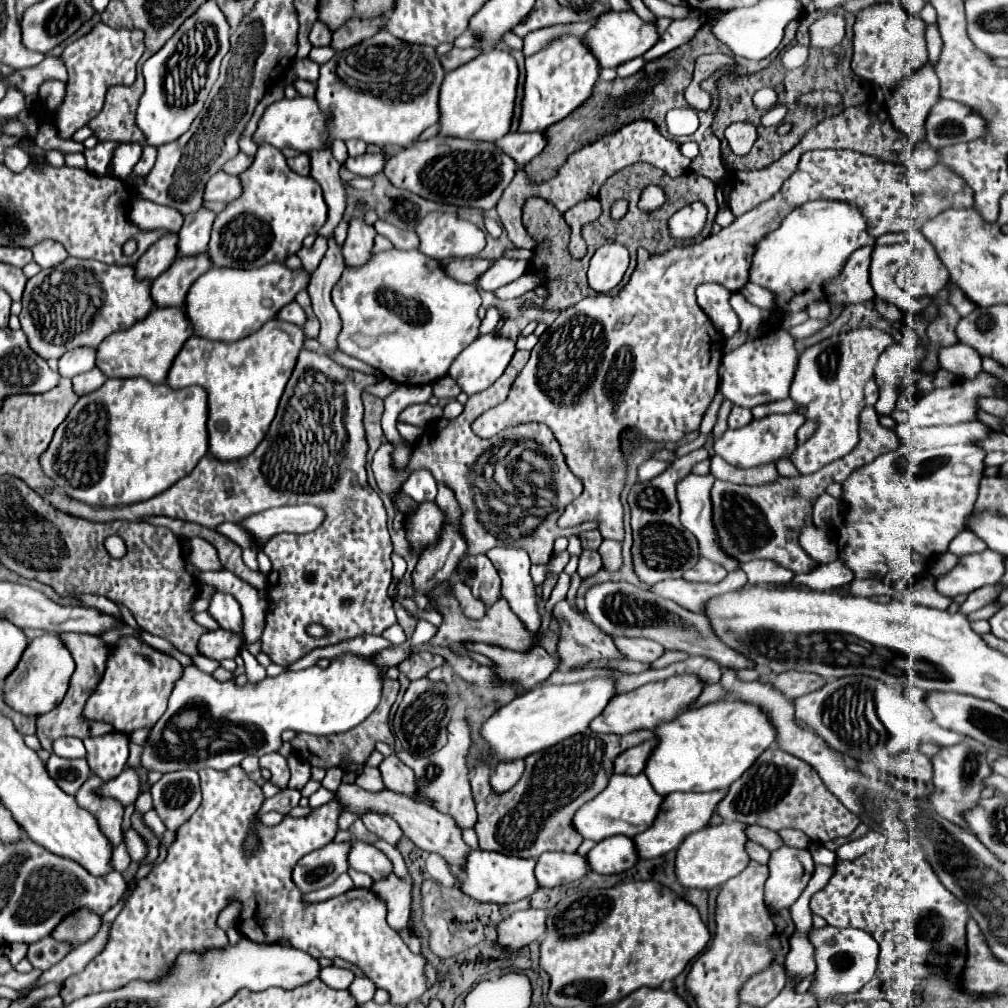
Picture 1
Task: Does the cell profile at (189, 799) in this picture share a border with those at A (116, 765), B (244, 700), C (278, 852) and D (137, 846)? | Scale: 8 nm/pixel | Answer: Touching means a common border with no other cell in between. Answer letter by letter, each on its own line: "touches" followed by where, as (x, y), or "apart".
A: apart
B: touches (182, 769)
C: touches (198, 806)
D: apart

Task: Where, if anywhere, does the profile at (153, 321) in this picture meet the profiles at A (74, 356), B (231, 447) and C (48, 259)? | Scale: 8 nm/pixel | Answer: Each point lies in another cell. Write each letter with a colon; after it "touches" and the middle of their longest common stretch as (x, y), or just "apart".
A: touches (95, 357)
B: touches (175, 358)
C: apart

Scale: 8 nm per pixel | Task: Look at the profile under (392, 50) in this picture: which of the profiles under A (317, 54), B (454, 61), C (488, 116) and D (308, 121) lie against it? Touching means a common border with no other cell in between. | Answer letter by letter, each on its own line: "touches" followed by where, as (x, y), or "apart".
A: touches (329, 59)
B: touches (440, 64)
C: touches (438, 97)
D: touches (325, 113)

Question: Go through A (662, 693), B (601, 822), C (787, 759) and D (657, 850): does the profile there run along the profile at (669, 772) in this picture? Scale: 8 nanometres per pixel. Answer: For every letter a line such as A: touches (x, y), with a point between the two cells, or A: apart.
A: touches (671, 719)
B: touches (652, 785)
C: touches (748, 768)
D: touches (695, 791)

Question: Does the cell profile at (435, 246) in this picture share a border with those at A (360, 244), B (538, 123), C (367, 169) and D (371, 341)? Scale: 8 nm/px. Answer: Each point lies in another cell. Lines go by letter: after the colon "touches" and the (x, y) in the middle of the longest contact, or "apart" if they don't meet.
A: apart
B: apart
C: apart
D: touches (428, 256)

